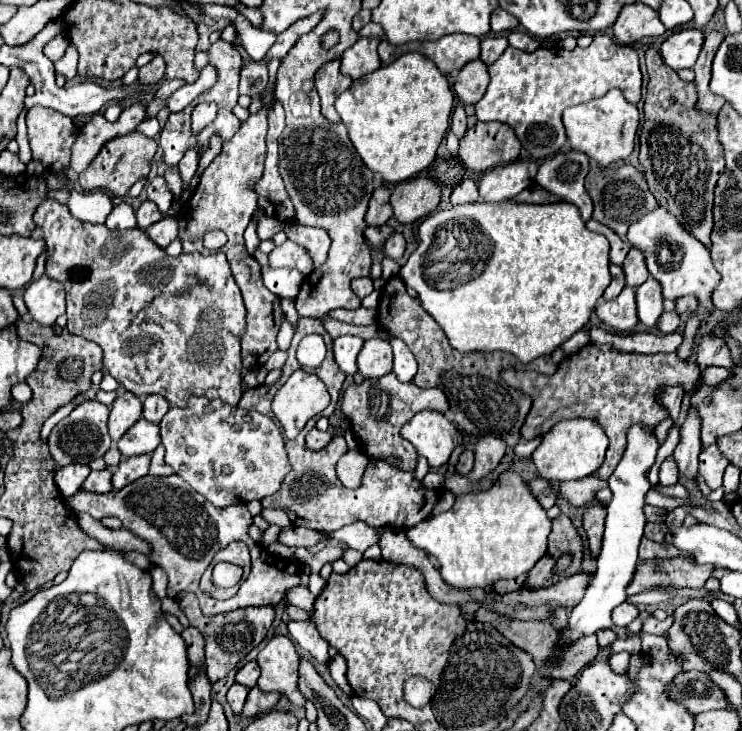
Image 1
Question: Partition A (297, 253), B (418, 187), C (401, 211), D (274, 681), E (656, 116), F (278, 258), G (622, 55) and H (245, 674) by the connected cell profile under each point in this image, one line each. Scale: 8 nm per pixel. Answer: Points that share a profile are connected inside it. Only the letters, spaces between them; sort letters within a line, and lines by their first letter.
A F
B C
D
E
G
H

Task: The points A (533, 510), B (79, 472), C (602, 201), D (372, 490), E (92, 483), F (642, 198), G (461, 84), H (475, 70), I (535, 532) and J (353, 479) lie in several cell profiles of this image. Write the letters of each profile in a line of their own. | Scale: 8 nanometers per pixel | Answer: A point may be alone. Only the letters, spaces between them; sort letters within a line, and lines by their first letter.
A I
B
C F
D
E
G H
J

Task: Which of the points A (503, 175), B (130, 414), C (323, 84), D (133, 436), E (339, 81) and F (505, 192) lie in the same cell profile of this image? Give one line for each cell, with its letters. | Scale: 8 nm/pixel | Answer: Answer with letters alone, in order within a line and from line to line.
A F
B
C E
D

